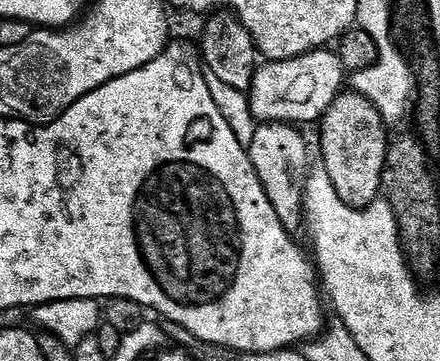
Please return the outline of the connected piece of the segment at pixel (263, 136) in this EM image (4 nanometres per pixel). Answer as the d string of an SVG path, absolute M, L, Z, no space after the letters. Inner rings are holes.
M281 122L262 123L256 126L253 135L253 142L248 147L248 155L253 167L257 171L258 179L262 188L265 189L266 197L273 209L277 212L277 217L281 220L281 225L285 226L287 232L297 235L305 225L305 212L303 209L303 190L306 187L306 177L309 173L309 149L302 135L294 124Z

